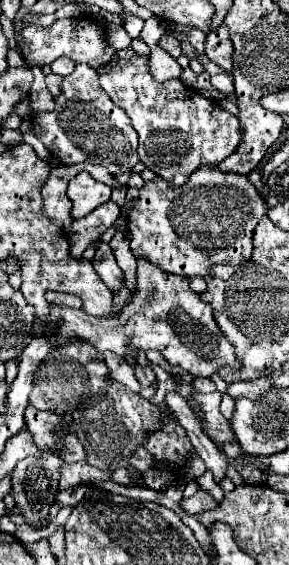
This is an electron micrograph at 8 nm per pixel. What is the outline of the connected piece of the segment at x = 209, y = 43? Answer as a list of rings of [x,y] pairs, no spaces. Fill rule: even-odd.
[[[219,25],[215,31],[207,33],[205,55],[225,71],[233,69],[233,43],[227,25]]]

